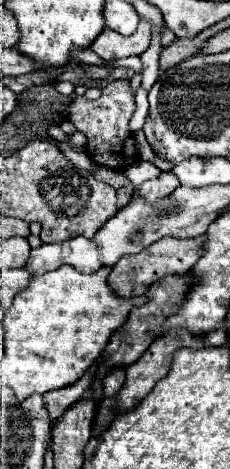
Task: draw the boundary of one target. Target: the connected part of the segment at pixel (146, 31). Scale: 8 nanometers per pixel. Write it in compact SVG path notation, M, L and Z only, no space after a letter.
M141 18L139 28L131 36L121 36L109 28L105 28L97 40L91 44L91 50L101 56L103 60L115 60L115 58L127 58L127 56L139 56L143 54L151 44L153 24L149 20Z

